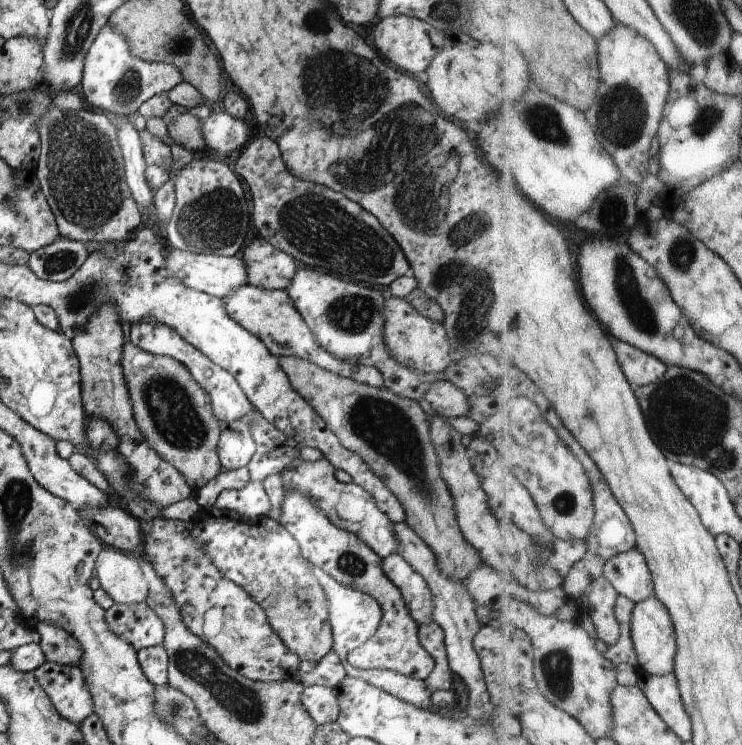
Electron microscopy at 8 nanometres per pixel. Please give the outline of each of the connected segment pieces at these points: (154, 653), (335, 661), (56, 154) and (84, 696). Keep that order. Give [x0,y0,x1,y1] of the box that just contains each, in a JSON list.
[[137,644,169,686],[299,651,347,689],[36,105,142,242],[33,660,94,725]]

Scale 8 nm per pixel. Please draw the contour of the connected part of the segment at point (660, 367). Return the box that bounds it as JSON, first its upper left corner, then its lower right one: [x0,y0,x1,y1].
[617,340,671,387]

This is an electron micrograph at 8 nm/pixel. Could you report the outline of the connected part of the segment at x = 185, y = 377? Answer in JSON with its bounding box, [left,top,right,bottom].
[121,340,222,495]

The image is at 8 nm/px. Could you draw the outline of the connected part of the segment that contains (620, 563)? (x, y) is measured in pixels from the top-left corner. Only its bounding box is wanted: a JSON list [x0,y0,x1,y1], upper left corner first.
[605,548,657,603]

